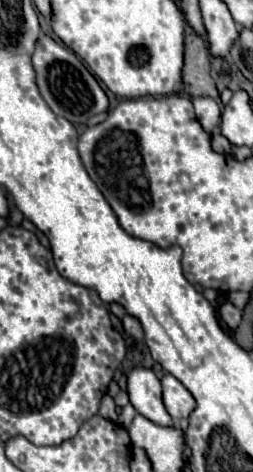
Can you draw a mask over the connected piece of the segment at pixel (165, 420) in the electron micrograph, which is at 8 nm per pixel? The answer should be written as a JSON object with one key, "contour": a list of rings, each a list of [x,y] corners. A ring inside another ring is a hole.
{"contour":[[[131,368],[127,372],[127,394],[133,408],[155,424],[171,426],[173,420],[161,402],[161,382],[151,368]]]}

